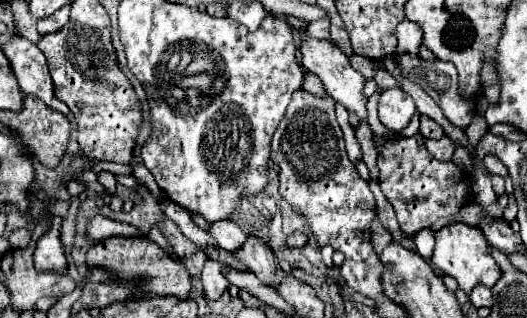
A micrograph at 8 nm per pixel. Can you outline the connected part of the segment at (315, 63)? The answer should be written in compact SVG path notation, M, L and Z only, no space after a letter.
M285 16L285 22L291 26L291 30L297 30L301 34L301 64L303 64L303 68L321 78L327 94L333 100L341 102L349 112L355 112L359 118L365 118L367 112L365 112L365 96L363 96L363 86L365 86L363 74L357 72L355 68L351 68L349 58L331 40L311 38L307 34L307 26L309 26L307 20L297 18L297 16Z

